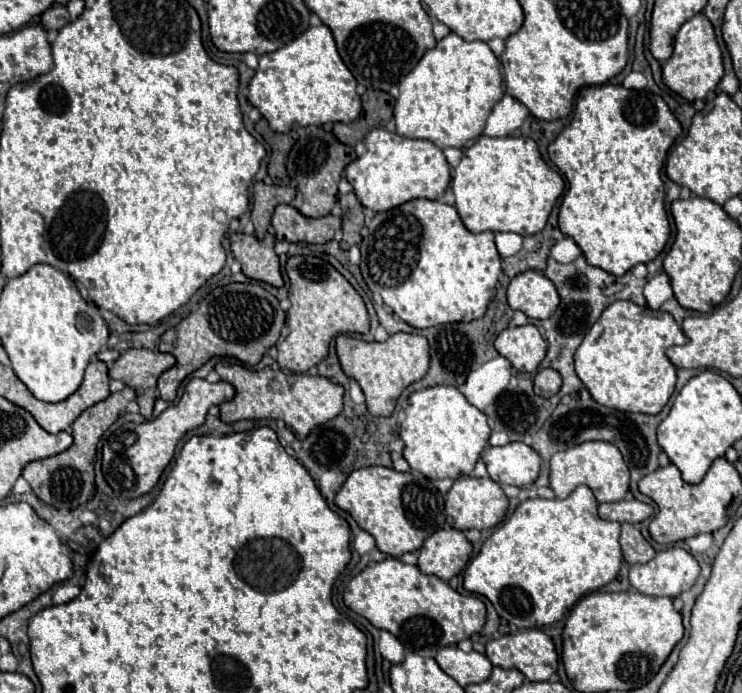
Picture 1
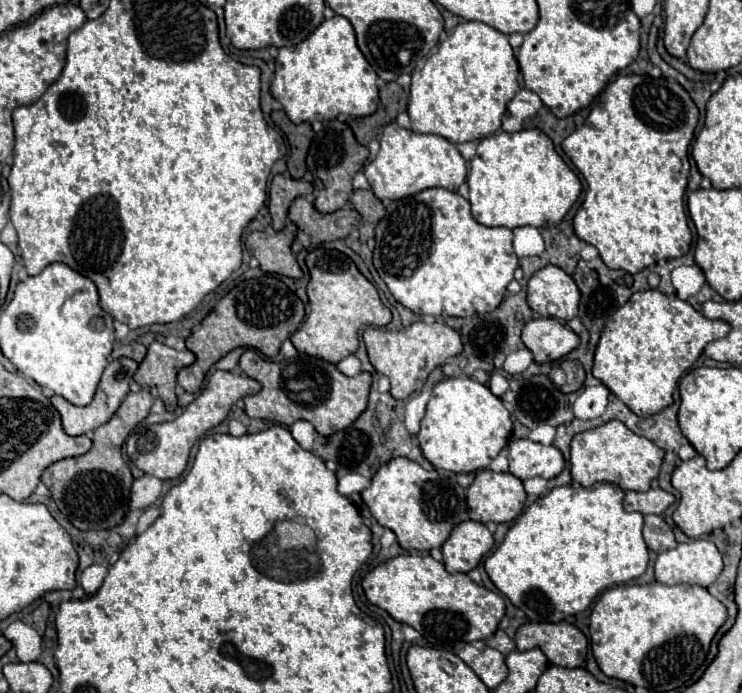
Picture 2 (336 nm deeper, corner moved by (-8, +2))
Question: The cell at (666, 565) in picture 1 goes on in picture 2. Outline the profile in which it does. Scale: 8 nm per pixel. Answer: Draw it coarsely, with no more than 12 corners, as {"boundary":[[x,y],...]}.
{"boundary":[[696,539],[660,553],[664,585],[708,587],[722,571],[712,541]]}

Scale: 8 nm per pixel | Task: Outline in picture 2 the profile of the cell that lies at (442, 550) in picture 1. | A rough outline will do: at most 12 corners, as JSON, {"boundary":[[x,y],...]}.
{"boundary":[[464,521],[442,545],[446,571],[468,573],[492,549],[484,523]]}

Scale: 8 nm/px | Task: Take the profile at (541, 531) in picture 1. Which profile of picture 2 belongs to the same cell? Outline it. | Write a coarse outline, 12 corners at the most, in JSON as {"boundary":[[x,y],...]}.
{"boundary":[[554,487],[486,559],[530,621],[640,577],[644,515]]}

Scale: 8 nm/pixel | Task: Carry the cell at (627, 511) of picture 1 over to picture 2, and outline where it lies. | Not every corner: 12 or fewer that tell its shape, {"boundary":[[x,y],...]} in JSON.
{"boundary":[[660,487],[628,491],[624,507],[662,515],[674,495]]}

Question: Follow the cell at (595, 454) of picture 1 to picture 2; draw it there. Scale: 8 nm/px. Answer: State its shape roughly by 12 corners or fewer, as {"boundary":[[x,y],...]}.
{"boundary":[[616,419],[574,435],[574,481],[648,491],[664,449]]}

